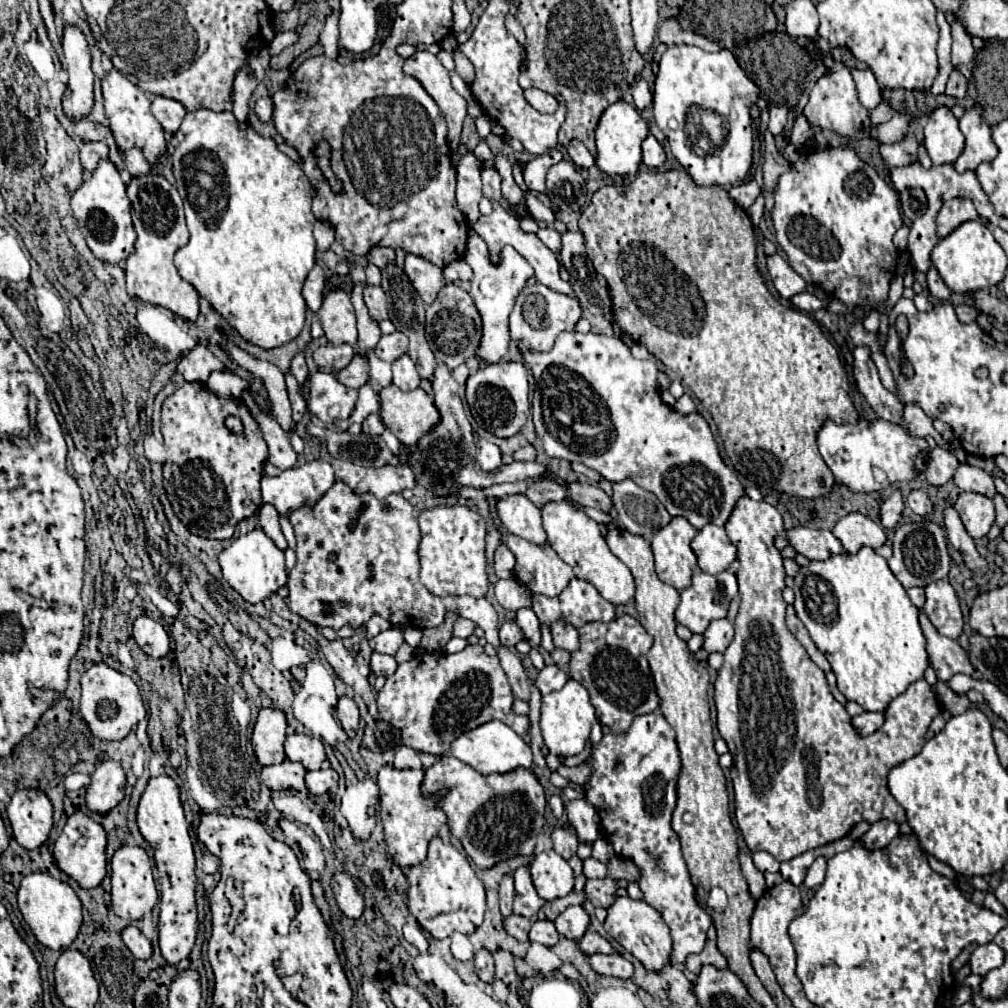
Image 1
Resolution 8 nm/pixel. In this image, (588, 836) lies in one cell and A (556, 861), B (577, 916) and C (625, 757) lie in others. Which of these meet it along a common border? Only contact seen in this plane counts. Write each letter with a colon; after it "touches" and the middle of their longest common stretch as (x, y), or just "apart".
A: apart
B: apart
C: touches (598, 816)

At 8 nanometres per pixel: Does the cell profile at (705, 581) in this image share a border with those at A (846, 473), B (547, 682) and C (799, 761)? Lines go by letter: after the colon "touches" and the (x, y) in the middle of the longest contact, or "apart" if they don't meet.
A: apart
B: apart
C: touches (737, 584)

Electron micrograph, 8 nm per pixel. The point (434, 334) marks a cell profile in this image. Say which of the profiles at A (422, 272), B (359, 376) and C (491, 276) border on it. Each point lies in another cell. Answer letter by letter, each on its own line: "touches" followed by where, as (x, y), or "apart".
A: touches (436, 295)
B: apart
C: touches (480, 320)

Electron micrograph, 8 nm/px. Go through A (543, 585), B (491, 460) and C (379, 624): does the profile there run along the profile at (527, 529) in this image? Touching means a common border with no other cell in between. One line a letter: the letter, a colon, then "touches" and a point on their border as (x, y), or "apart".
A: touches (526, 539)
B: apart
C: apart

